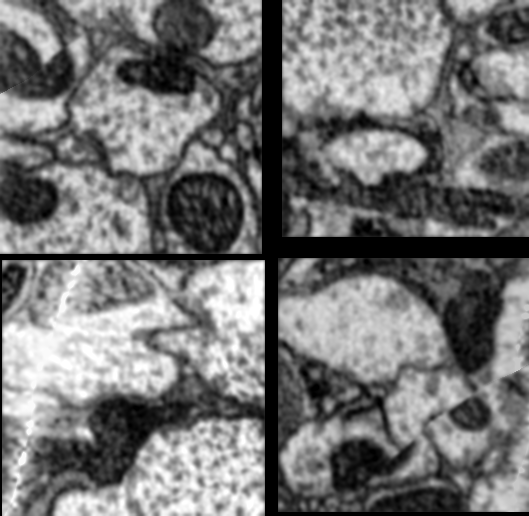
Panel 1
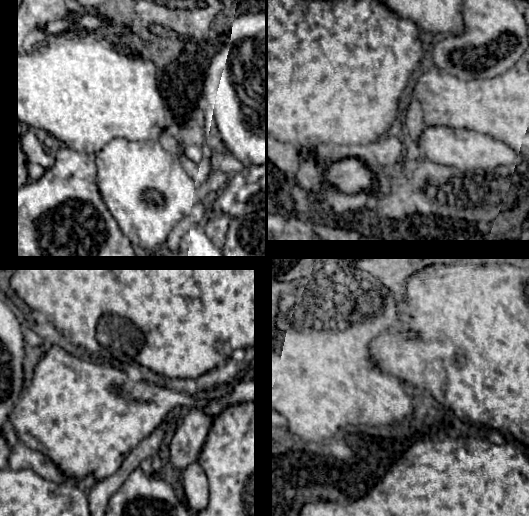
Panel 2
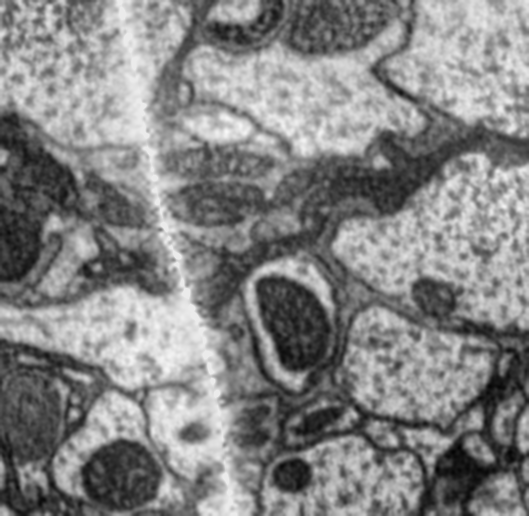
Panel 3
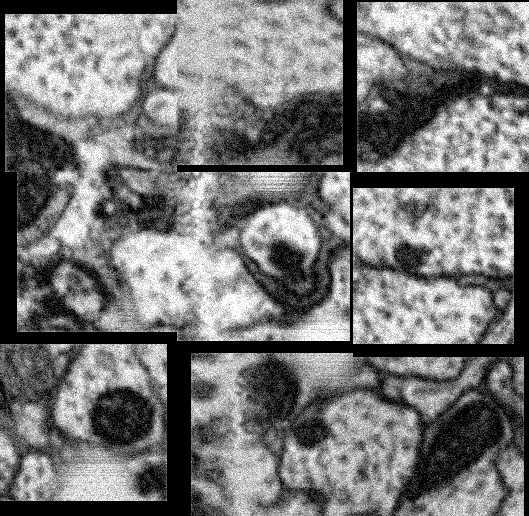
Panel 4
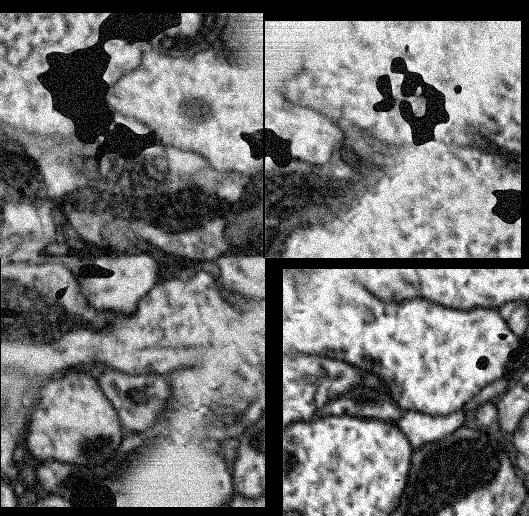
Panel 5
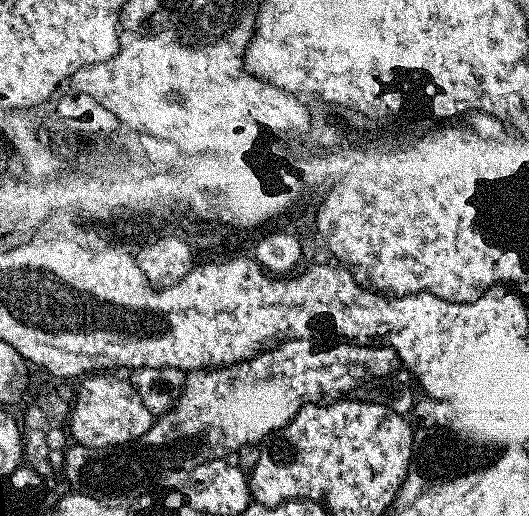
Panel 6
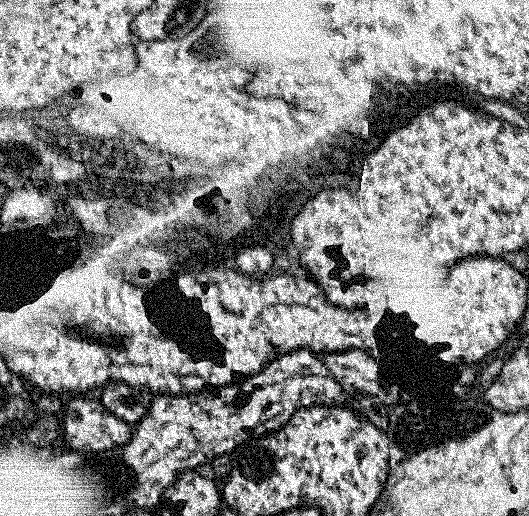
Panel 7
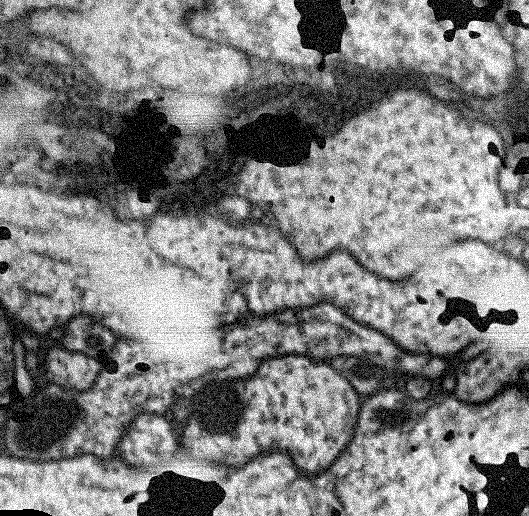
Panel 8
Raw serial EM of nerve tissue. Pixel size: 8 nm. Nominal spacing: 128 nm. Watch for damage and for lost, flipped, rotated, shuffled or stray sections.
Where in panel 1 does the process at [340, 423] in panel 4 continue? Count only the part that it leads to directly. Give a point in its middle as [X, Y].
[63, 233]

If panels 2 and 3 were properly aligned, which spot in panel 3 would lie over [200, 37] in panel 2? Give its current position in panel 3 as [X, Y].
[237, 257]

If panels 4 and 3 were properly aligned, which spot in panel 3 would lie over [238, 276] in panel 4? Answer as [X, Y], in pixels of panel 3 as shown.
[241, 322]

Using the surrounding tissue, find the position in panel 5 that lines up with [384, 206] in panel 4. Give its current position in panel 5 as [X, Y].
[371, 246]

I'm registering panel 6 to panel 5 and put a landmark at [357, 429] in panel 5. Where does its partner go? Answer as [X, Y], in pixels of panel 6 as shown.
[362, 422]

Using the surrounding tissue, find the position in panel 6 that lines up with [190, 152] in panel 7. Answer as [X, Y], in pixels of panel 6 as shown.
[166, 139]

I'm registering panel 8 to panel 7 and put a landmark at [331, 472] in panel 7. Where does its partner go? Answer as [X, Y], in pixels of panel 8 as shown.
[297, 430]

